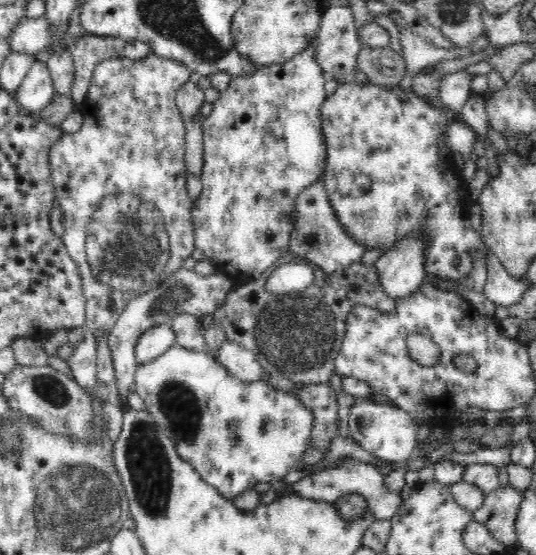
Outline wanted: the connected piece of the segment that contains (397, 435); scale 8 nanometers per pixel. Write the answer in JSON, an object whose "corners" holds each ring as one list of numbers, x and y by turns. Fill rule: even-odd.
{"corners":[[358,400,349,409,348,426,350,436,361,448,385,462,401,464,416,456,418,426,410,413,392,404,380,405,371,400]]}

